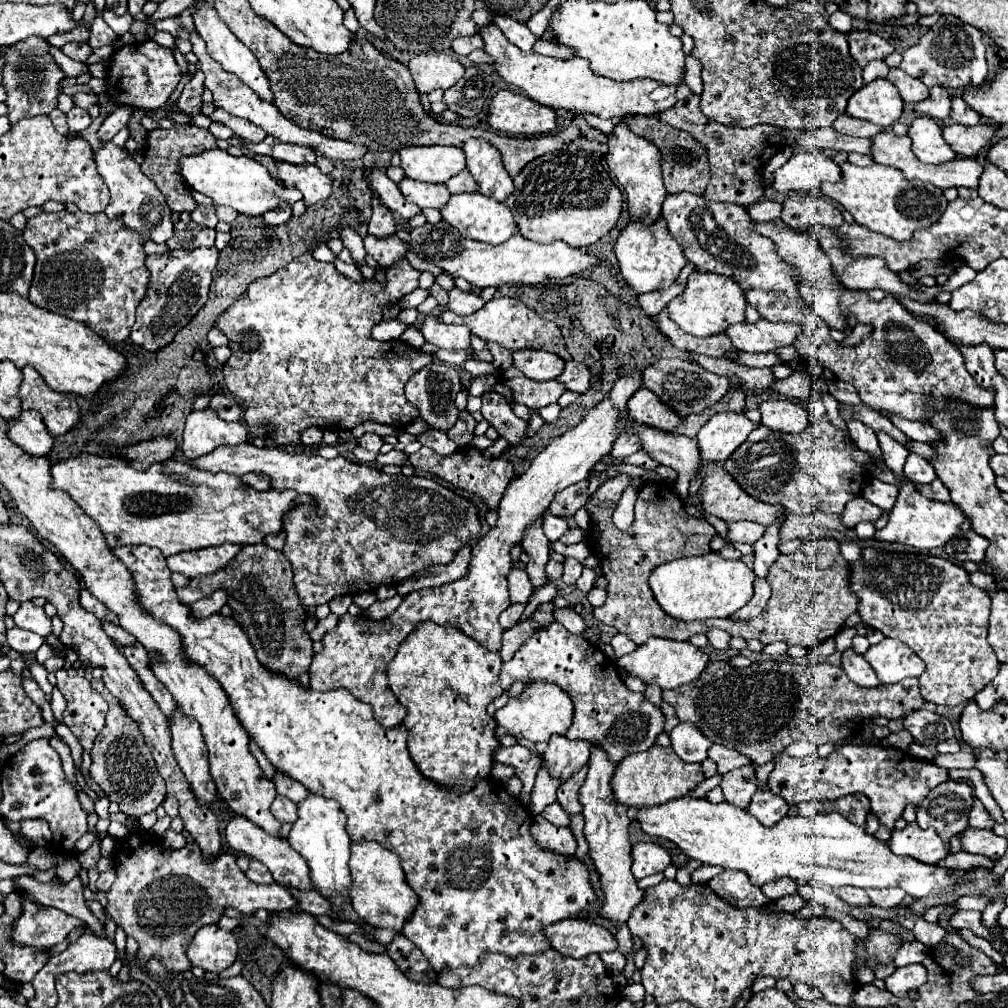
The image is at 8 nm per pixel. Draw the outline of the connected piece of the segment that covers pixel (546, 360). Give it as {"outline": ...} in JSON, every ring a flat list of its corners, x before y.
{"outline":[[515,350,513,366,533,380,553,380,559,376,565,362,545,350]]}

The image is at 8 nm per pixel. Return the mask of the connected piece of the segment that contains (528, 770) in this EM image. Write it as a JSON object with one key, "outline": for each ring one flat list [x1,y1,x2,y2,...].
{"outline":[[513,744,513,746,497,746,493,750,493,760,501,762,501,764,509,764,515,768,517,778,523,782,521,802,525,804,525,810,531,812,529,796,531,796,531,790,535,784,535,774,541,766,541,758,535,756,533,752,529,752,527,748,523,748,521,744]]}

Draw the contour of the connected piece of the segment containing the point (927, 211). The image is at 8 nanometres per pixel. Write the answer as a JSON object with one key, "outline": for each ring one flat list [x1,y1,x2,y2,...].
{"outline":[[845,162,841,164,841,172,843,172,841,182,821,184,819,186,821,192,839,202,841,206,845,206,845,210,853,214,857,224,899,242,911,240,913,232,935,224,949,204,943,190,935,188,933,184,911,182,903,176,903,172,891,166,873,164,869,168,861,168,851,162]]}

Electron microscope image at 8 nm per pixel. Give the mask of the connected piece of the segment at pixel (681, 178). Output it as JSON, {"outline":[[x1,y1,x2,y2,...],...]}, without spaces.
{"outline":[[623,116,621,120,625,120,625,124,629,126,629,130,645,140,651,140,659,152,661,152,661,166,663,166,663,180,665,180,665,188,669,194,675,192,693,192,693,194,703,194,707,184,709,184,709,164,707,164,707,152,705,148,699,148,699,144,687,134,681,132,669,124,665,124,663,120,659,120,657,116]]}

